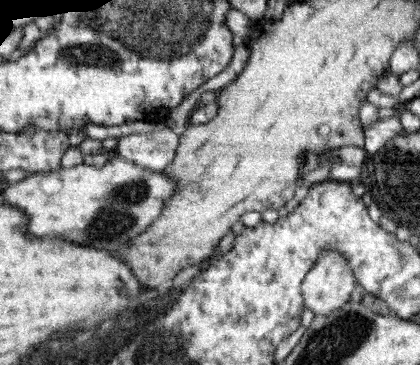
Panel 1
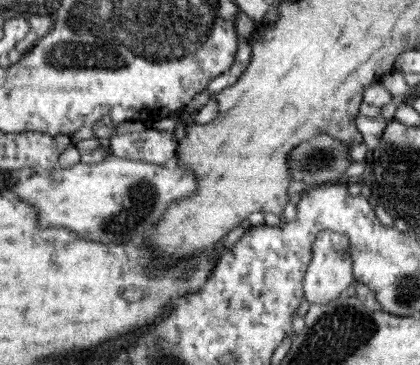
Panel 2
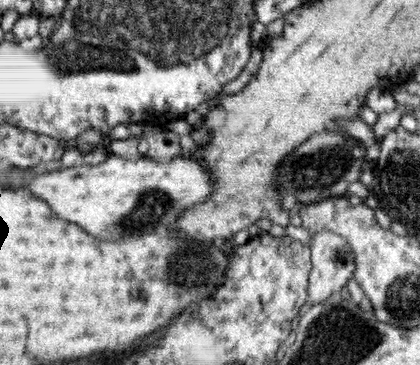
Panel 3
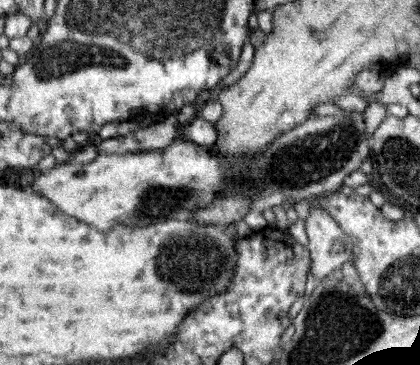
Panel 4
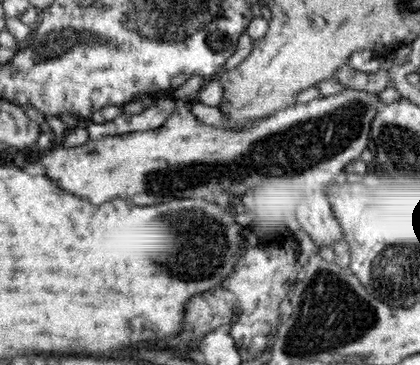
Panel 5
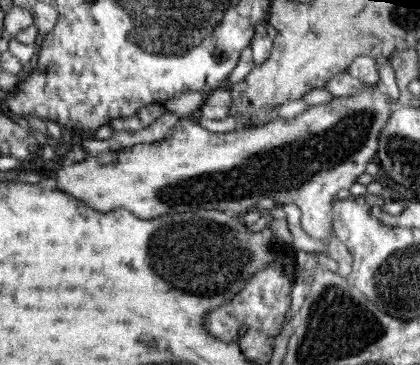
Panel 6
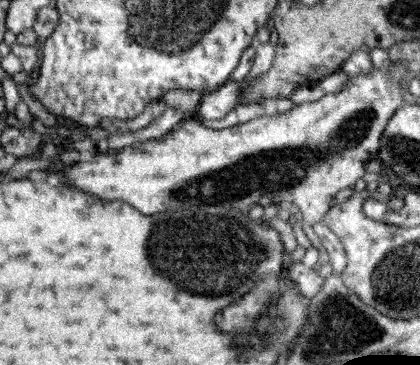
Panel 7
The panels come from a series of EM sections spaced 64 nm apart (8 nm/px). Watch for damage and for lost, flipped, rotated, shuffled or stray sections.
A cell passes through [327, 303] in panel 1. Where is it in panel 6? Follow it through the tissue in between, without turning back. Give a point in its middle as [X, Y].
[307, 160]

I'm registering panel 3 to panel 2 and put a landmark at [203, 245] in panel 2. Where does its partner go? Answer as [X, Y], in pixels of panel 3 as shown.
[205, 250]

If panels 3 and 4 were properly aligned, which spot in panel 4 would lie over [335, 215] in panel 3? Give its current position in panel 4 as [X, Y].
[332, 206]

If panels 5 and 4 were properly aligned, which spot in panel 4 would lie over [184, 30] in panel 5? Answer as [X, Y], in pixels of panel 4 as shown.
[186, 45]

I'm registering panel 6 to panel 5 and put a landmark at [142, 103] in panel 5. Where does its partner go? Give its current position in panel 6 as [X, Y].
[145, 119]

